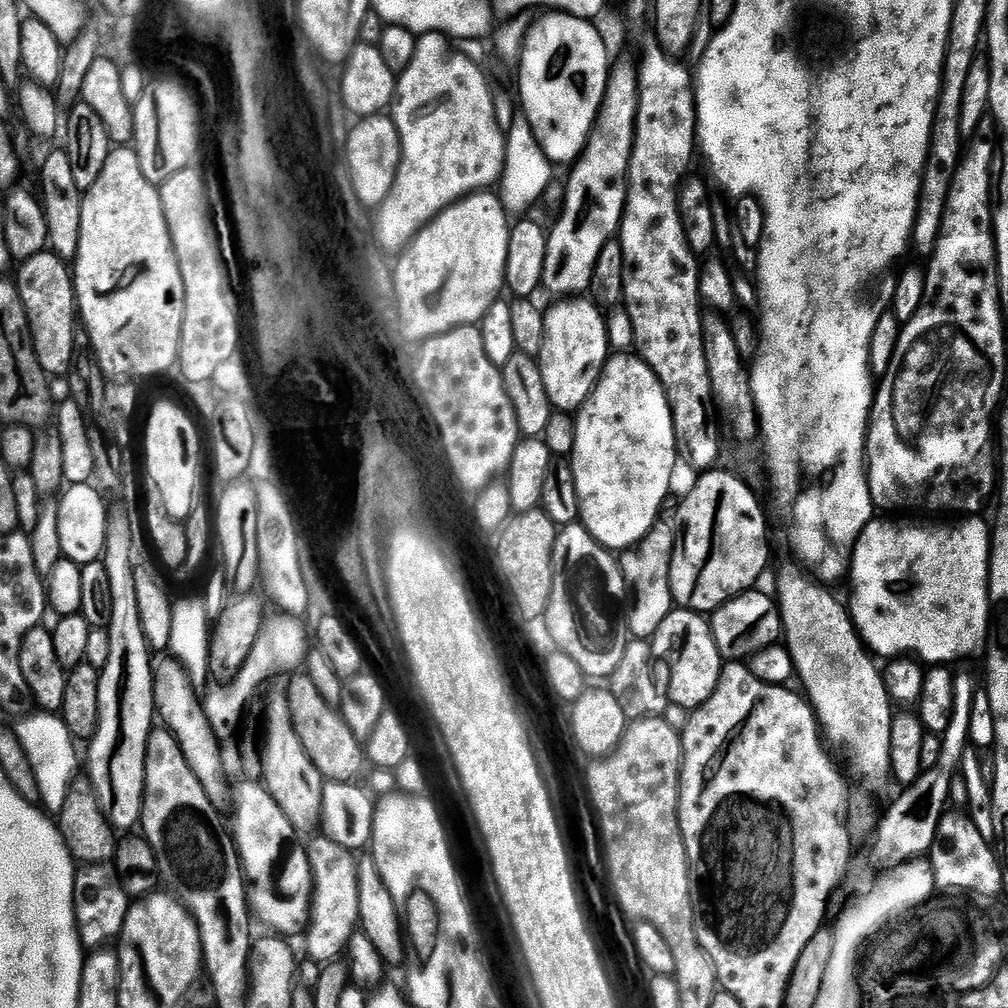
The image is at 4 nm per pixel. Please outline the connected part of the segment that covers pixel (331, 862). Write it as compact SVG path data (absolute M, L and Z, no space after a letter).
M317 834L309 844L306 844L306 851L309 866L312 868L312 886L314 889L311 895L310 915L306 923L307 955L317 962L332 962L345 955L348 940L358 928L360 907L358 906L358 874L356 873L357 857L349 849L338 846L338 842L334 842L329 836L323 834Z

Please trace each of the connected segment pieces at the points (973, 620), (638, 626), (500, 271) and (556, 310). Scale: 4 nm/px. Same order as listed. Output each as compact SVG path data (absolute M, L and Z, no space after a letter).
M874 518L870 523L864 527L862 534L858 539L856 539L856 546L852 549L852 562L850 565L850 580L852 576L852 604L850 600L850 615L852 617L852 623L855 624L857 632L860 633L865 645L877 657L884 656L883 658L904 658L912 657L928 666L948 666L953 662L951 660L956 660L959 656L968 656L984 639L988 636L988 608L990 612L990 597L988 595L988 569L992 562L992 532L990 531L990 524L984 520L984 518L964 518L961 524L940 524L937 528L923 528L920 524L895 524L892 520L880 520L880 518Z
M661 515L654 527L631 548L619 553L620 569L630 589L628 608L628 631L635 639L648 640L655 637L658 626L674 610L670 590L670 562L676 545L676 521L671 515Z
M476 190L437 213L399 253L394 264L395 282L399 287L404 321L413 341L423 342L432 336L449 332L451 328L483 320L505 287L509 227L510 216L501 197L497 193L495 196L492 190Z
M564 298L552 309L544 312L544 345L538 357L542 382L546 382L546 394L550 398L553 409L575 413L590 398L590 394L596 389L596 383L600 381L600 375L604 364L608 361L610 349L608 347L608 326L603 311L591 299L588 298Z

